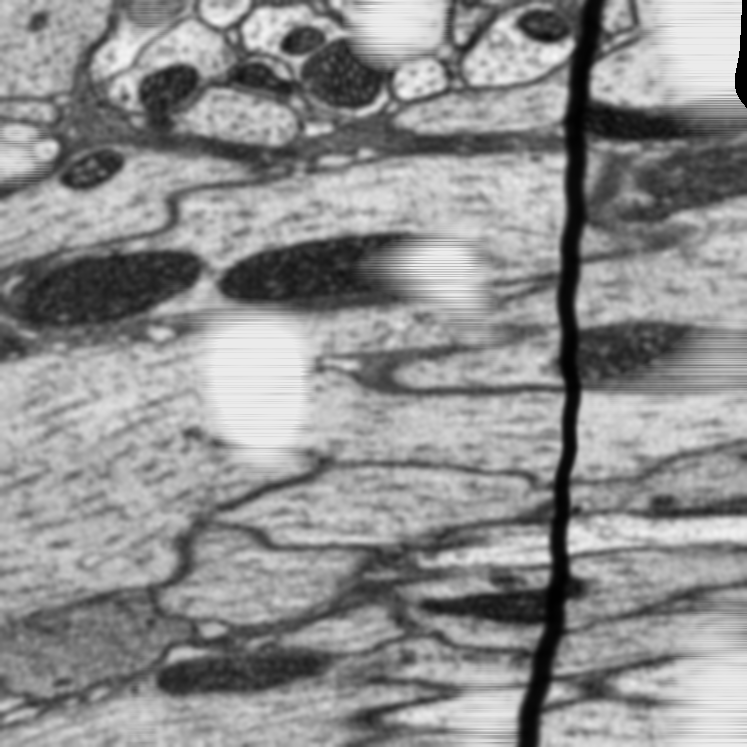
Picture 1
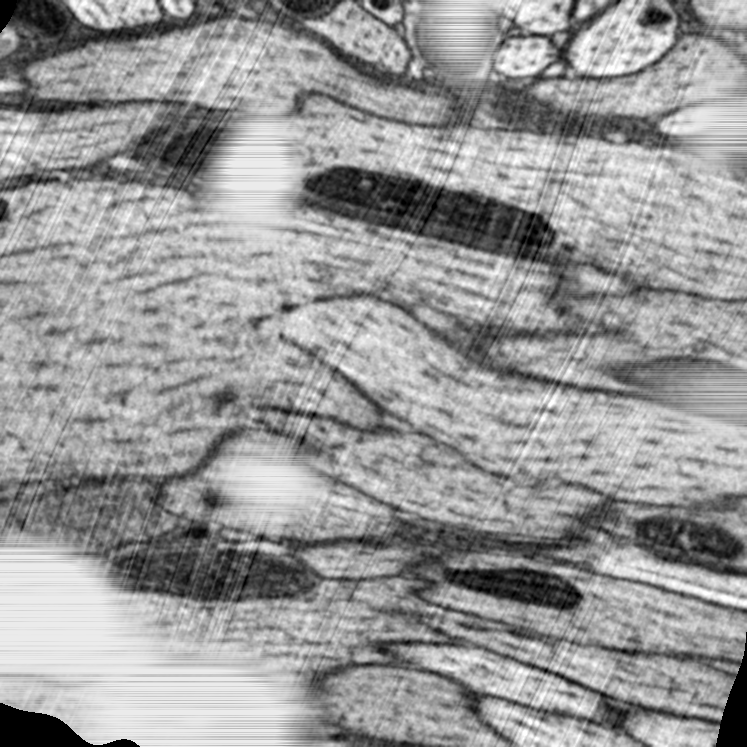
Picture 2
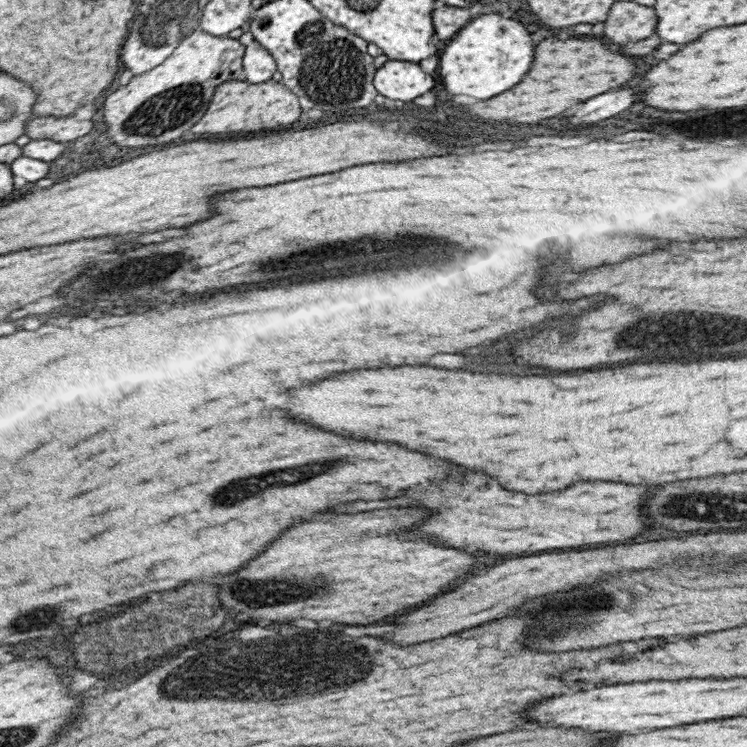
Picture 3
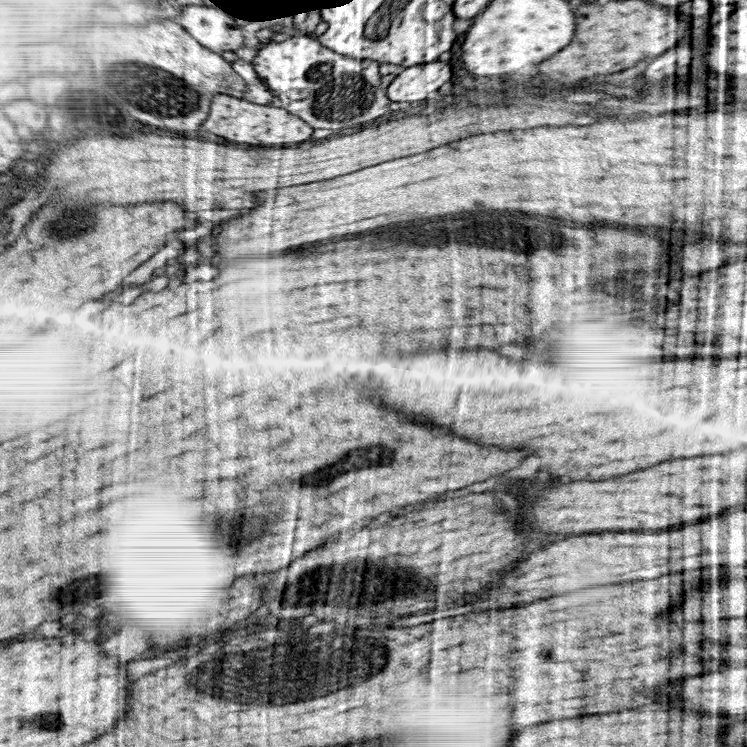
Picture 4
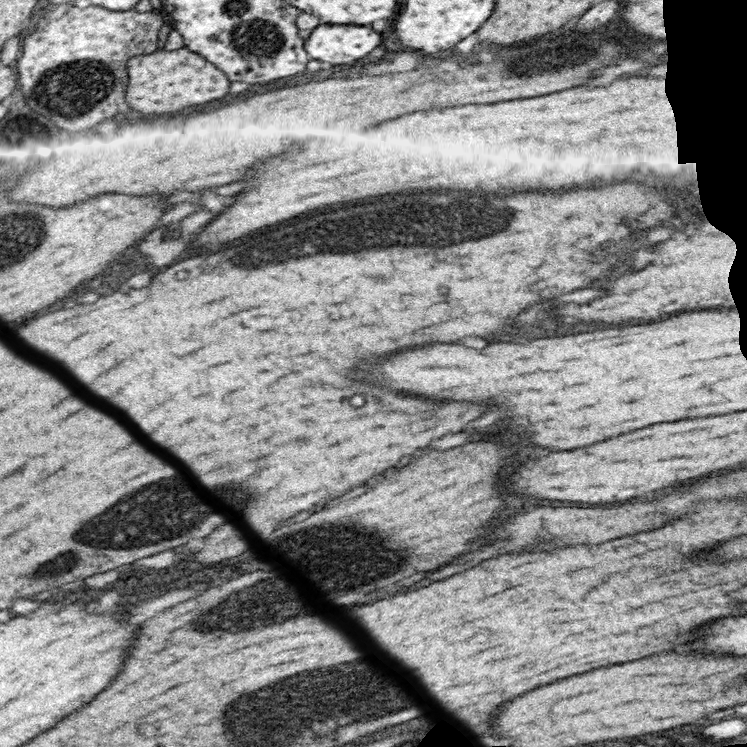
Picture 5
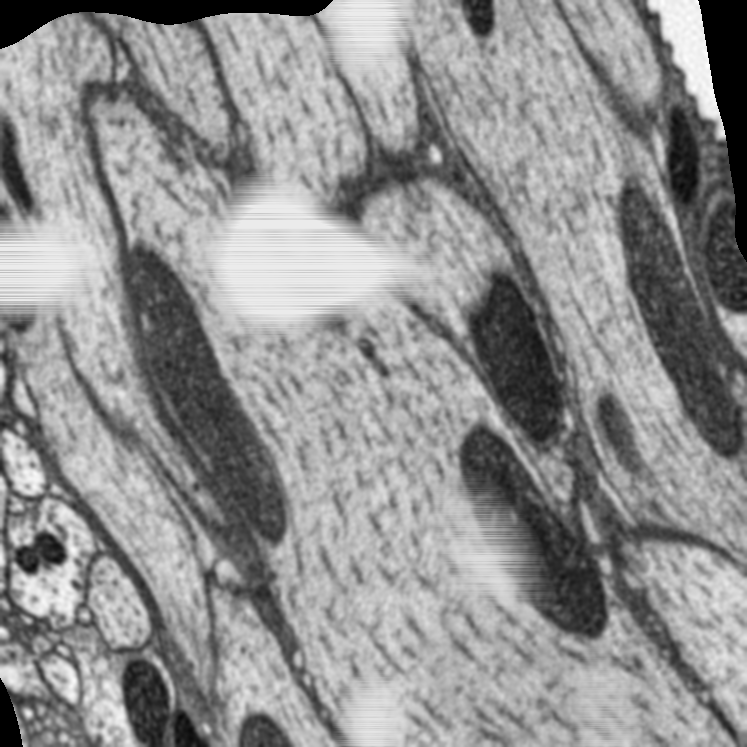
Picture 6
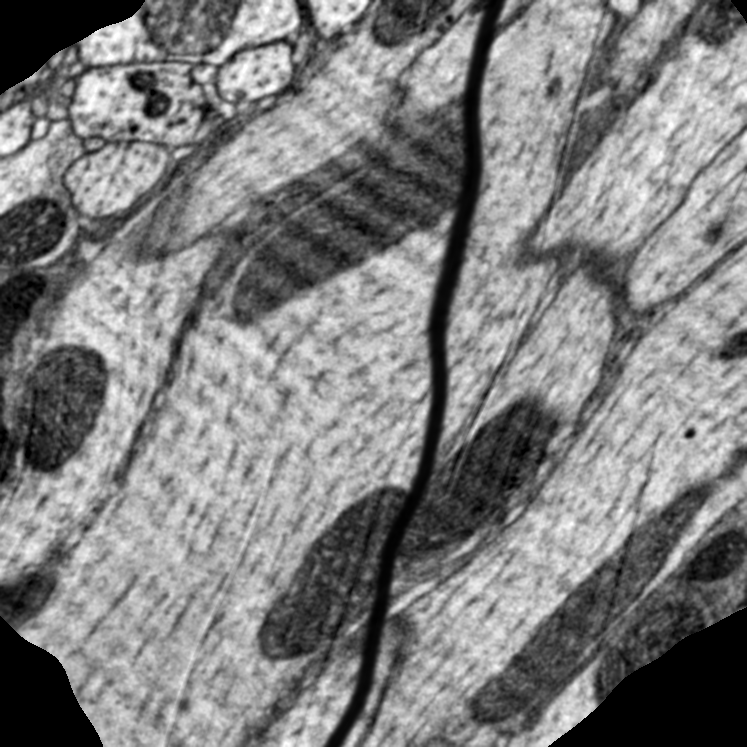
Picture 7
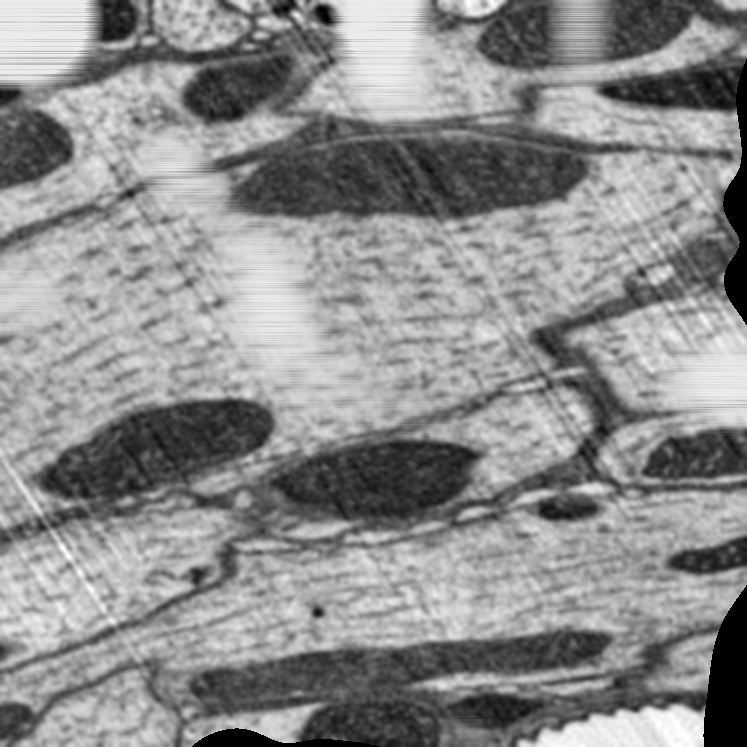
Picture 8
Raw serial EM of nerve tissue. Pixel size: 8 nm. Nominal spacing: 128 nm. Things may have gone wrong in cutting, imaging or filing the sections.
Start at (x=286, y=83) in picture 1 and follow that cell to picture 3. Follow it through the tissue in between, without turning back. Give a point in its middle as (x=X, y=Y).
(x=257, y=66)

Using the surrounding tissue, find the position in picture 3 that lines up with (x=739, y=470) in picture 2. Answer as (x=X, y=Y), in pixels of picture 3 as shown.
(x=720, y=425)

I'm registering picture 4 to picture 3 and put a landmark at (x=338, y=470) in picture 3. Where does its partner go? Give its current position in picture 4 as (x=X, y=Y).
(x=365, y=467)

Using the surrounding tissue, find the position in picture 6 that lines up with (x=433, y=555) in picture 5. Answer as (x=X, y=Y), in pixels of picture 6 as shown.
(x=514, y=288)

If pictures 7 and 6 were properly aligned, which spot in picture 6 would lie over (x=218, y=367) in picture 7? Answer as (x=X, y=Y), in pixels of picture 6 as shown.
(x=299, y=575)

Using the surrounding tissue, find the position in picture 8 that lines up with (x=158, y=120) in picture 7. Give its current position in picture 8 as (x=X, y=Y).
(x=251, y=1)

